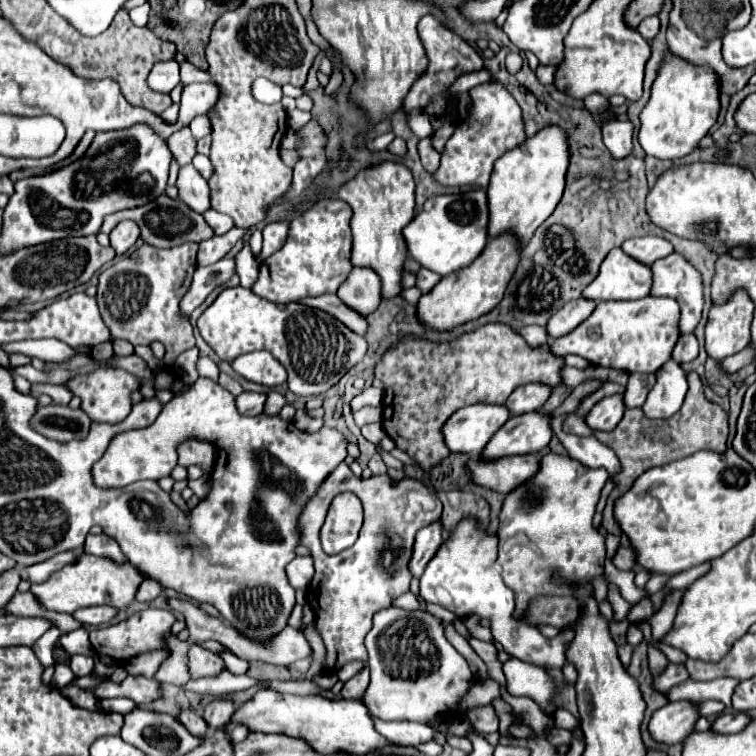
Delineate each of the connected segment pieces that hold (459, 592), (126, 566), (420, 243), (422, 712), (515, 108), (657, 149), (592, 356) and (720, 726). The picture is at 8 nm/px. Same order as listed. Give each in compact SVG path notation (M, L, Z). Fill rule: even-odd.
M463 519L449 539L439 547L435 557L427 563L425 573L421 575L421 599L425 603L435 603L451 613L465 617L477 613L479 617L491 619L491 629L495 641L499 641L505 653L539 665L543 669L561 669L567 663L565 651L573 639L573 629L565 629L554 638L545 637L536 626L525 625L513 619L515 595L503 583L501 573L493 569L497 559L497 535L477 529L473 519Z
M81 553L75 563L65 565L61 571L53 573L45 583L33 585L31 593L41 601L45 609L63 611L61 607L93 607L93 605L109 605L115 609L127 607L137 593L137 587L143 583L145 575L133 563L117 563L113 559ZM59 607L59 609L53 609Z
M473 189L457 195L433 195L425 201L423 209L415 219L403 229L409 255L439 275L449 275L457 269L471 265L483 247L487 245L487 193L483 189Z
M381 609L373 617L373 629L367 633L365 647L369 651L371 683L361 703L373 717L383 721L427 723L437 715L457 715L459 699L477 681L467 661L447 641L443 623L423 609Z
M499 81L477 85L469 91L469 95L473 99L471 115L459 121L453 137L445 145L445 151L441 155L441 165L433 175L445 187L459 187L459 185L487 187L493 163L505 151L521 145L527 139L521 121L521 109Z
M669 51L651 87L651 97L639 119L639 145L657 159L679 159L689 155L715 125L719 113L719 79L711 67L695 67Z
M643 297L639 301L601 301L597 309L579 327L575 327L573 333L553 339L549 351L561 357L573 353L587 359L591 365L611 367L625 373L655 373L663 363L671 359L671 351L679 339L677 319L679 319L679 305L675 299L669 297Z
M723 713L713 723L713 731L717 731L717 733L737 733L737 731L743 731L751 721L753 721L753 717L749 717L747 713Z

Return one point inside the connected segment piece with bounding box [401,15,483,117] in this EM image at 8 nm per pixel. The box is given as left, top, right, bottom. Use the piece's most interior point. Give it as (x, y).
(449, 56)

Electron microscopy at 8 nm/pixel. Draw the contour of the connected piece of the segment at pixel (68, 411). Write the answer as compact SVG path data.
M47 405L39 407L31 419L31 425L41 435L55 441L73 441L85 439L89 433L91 419L83 409L71 409L69 405Z

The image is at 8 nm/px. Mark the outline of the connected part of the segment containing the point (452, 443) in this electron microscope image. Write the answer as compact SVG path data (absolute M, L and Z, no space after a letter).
M469 405L459 409L443 427L445 443L449 451L459 451L467 455L479 455L491 437L509 419L509 409L505 405Z

